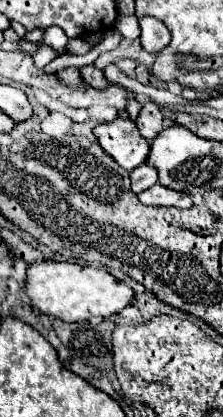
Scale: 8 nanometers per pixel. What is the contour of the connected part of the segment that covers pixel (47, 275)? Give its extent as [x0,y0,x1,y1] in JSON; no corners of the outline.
[27,260,133,322]

